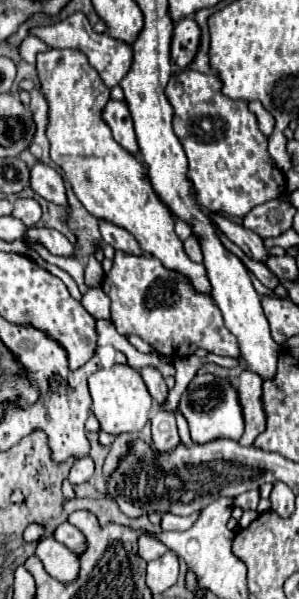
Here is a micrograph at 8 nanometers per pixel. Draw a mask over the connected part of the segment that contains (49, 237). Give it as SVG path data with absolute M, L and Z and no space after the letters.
M28 229L28 241L40 241L52 255L60 257L76 257L74 255L74 245L56 229Z

